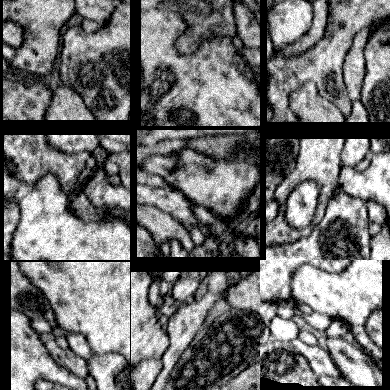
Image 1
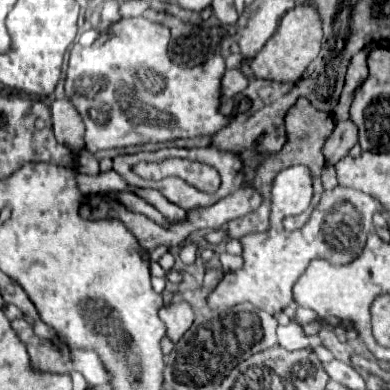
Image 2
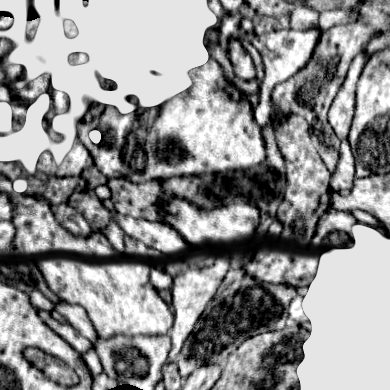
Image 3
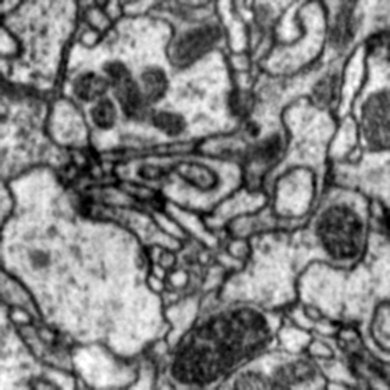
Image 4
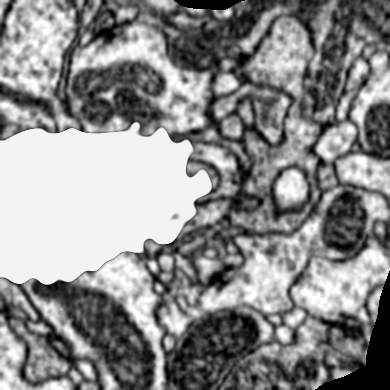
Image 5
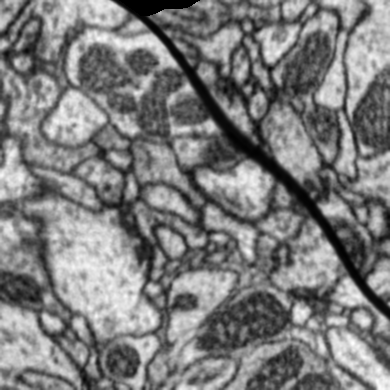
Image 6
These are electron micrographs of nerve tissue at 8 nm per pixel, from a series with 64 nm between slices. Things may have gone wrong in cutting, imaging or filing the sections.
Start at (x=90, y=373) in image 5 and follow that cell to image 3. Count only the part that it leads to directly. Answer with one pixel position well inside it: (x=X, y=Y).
(x=139, y=362)

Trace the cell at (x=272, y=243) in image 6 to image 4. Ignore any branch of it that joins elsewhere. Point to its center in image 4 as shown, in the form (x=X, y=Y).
(x=241, y=249)

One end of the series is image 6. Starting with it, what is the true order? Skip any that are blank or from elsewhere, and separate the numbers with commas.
6, 3, 1, 4, 2, 5

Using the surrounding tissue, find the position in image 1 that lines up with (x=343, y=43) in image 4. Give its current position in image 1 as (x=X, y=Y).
(x=343, y=36)

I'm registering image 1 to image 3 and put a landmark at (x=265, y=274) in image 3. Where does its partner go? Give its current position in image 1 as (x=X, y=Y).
(x=257, y=304)

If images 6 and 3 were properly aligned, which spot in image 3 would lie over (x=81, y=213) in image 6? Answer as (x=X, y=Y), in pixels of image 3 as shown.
(x=74, y=240)

